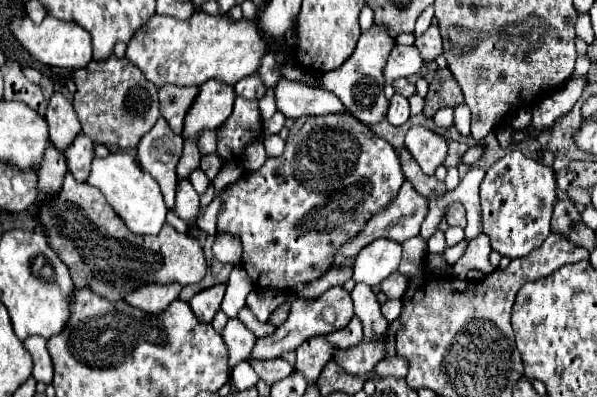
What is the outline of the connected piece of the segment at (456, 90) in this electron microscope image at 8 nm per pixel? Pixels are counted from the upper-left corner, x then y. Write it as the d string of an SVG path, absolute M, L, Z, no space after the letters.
M449 68L435 72L435 78L431 80L431 90L429 90L425 102L427 102L425 110L423 110L425 116L433 116L439 108L445 108L445 106L455 108L455 106L463 104L461 88Z

